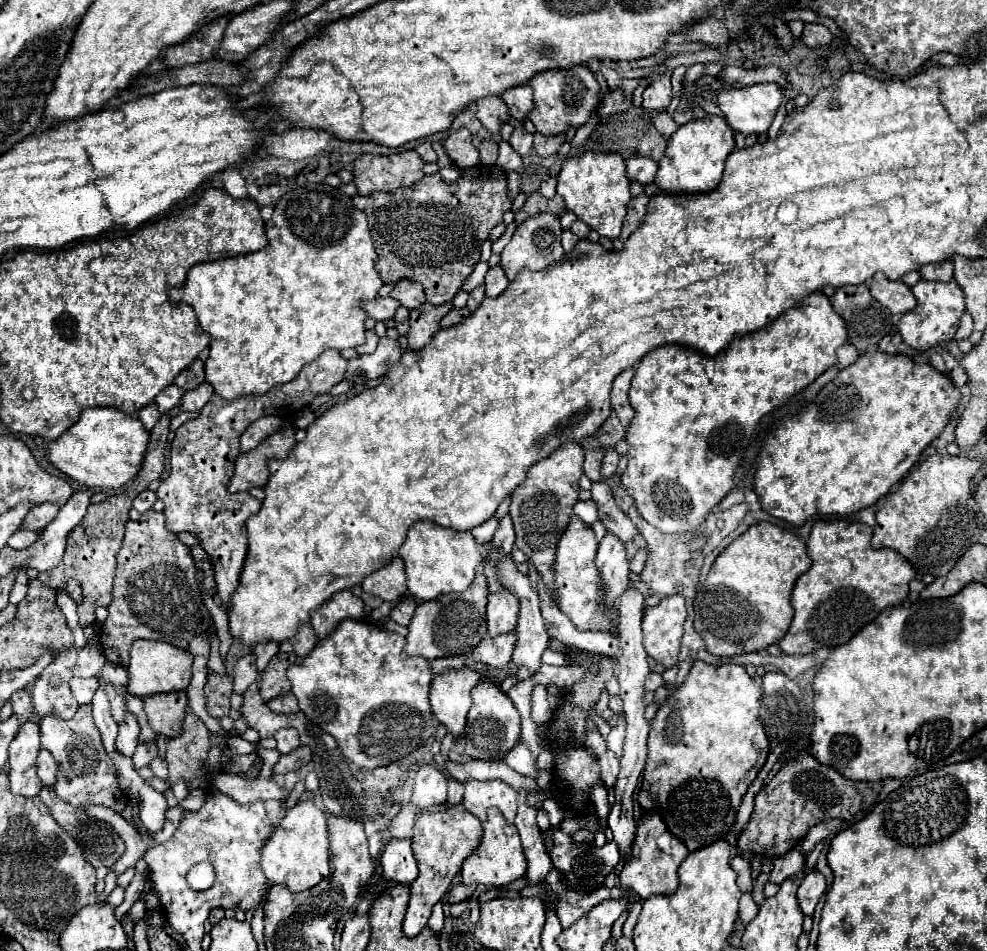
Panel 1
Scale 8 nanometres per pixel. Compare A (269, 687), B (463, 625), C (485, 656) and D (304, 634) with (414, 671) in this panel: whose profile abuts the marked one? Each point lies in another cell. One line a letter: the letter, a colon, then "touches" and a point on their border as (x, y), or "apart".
A: touches (287, 677)
B: touches (411, 655)
C: apart
D: touches (310, 650)

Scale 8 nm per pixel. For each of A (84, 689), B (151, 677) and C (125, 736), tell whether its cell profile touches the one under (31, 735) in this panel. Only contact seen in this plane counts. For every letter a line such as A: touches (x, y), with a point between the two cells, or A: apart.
A: apart
B: apart
C: apart

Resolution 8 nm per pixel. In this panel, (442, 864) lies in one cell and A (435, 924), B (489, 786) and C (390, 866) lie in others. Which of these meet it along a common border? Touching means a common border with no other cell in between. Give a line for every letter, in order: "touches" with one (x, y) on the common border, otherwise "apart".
A: touches (432, 910)
B: touches (472, 813)
C: touches (415, 860)

